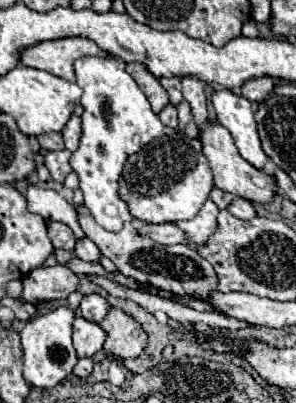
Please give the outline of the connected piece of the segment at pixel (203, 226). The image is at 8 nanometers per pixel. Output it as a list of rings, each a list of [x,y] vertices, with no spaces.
[[[209,198],[209,200],[205,200],[203,208],[197,212],[197,218],[191,218],[191,220],[187,220],[187,222],[177,222],[177,226],[185,230],[187,238],[189,238],[193,244],[205,244],[207,238],[211,236],[211,232],[213,232],[215,226],[217,226],[217,214],[219,214],[219,208],[217,208],[217,204]]]

